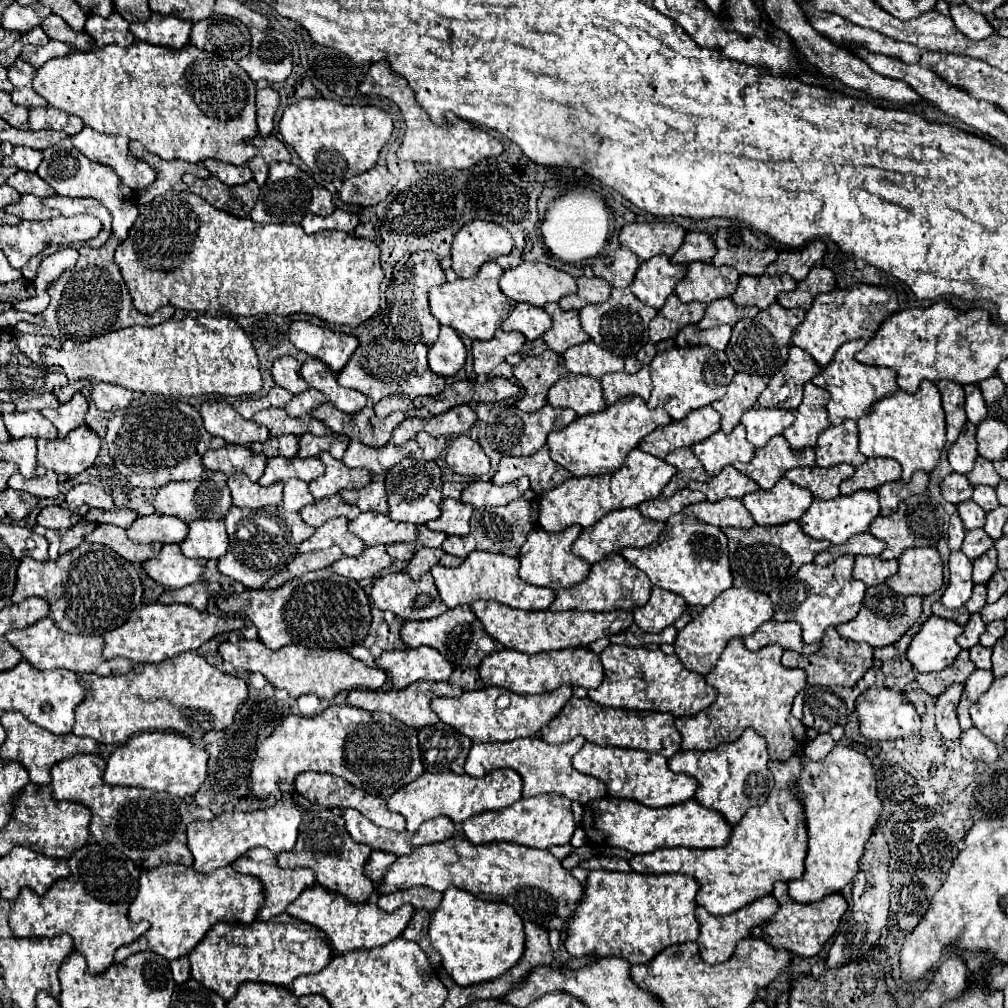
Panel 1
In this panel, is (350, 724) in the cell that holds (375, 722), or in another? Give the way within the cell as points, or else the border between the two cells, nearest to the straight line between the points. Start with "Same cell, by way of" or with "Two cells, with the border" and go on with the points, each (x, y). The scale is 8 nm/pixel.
Same cell, by way of (371, 726)

